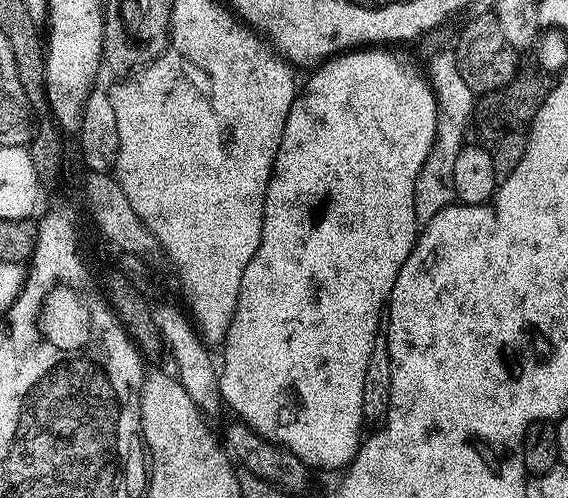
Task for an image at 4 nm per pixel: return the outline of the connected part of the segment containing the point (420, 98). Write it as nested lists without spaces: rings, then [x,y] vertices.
[[[363,46],[331,56],[311,71],[314,73],[295,95],[288,110],[288,122],[284,122],[284,134],[280,138],[280,146],[276,150],[272,174],[266,187],[262,241],[256,254],[252,254],[252,262],[248,262],[248,270],[244,270],[244,278],[240,278],[240,298],[236,302],[234,317],[224,341],[226,365],[223,368],[221,365],[218,377],[221,399],[225,404],[227,402],[239,415],[237,417],[253,432],[258,432],[274,444],[281,444],[311,469],[345,469],[354,461],[354,455],[362,447],[362,399],[368,358],[372,354],[374,340],[380,334],[384,309],[390,299],[400,266],[404,266],[408,254],[414,249],[420,231],[420,221],[414,213],[416,178],[420,174],[420,166],[424,166],[434,145],[438,103],[423,69],[421,72],[416,65],[409,64],[404,57],[390,51],[394,50],[386,46]]]

